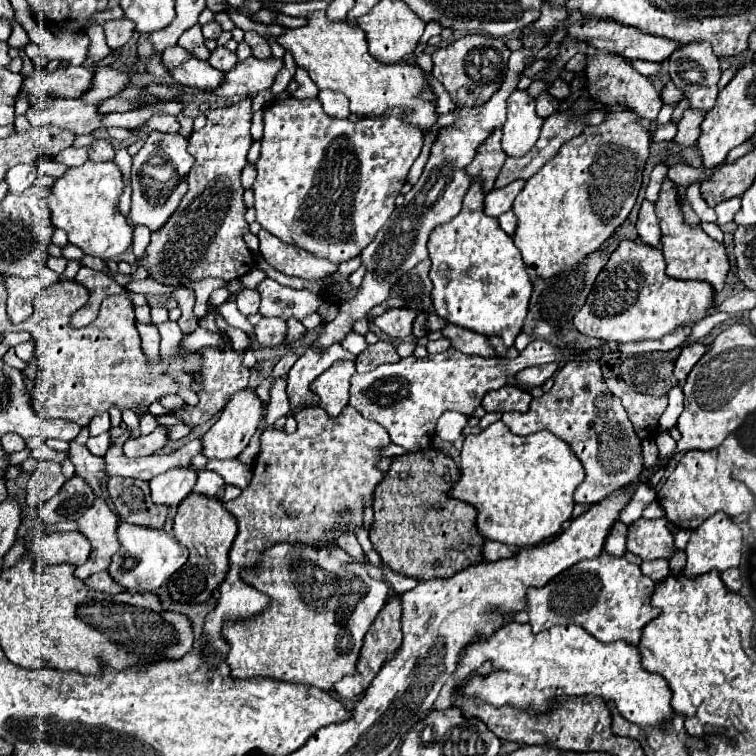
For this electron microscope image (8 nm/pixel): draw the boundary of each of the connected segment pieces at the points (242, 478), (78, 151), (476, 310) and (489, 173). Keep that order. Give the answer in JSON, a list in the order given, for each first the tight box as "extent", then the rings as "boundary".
[{"extent":[204,458,253,488],"boundary":[[[234,458],[234,460],[210,460],[204,470],[218,472],[226,480],[226,484],[246,488],[253,476],[253,468],[246,467],[252,466],[245,465],[238,458]]]},{"extent":[54,146,88,166],"boundary":[[[70,146],[70,148],[62,150],[54,160],[64,162],[66,166],[80,166],[82,162],[88,160],[88,146],[84,146],[84,148],[74,148],[74,146]]]},{"extent":[428,182,532,346],"boundary":[[[480,182],[468,188],[460,214],[432,230],[428,252],[432,260],[430,280],[434,284],[434,312],[450,324],[484,336],[502,336],[504,344],[512,346],[528,316],[532,284],[512,236],[500,228],[498,220],[484,214]]]},{"extent":[466,130,506,192],"boundary":[[[494,130],[488,134],[486,142],[478,146],[478,152],[474,160],[466,166],[466,172],[470,176],[484,178],[484,192],[490,192],[496,176],[504,166],[504,160],[506,160],[506,154],[500,148],[500,130]]]}]

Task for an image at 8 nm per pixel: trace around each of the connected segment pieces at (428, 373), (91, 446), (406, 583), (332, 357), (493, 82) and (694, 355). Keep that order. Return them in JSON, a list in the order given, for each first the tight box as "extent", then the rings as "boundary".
[{"extent":[350,340,574,452],"boundary":[[[534,340],[516,358],[482,358],[464,354],[454,348],[448,348],[440,354],[428,354],[424,358],[408,356],[396,364],[384,364],[374,372],[356,372],[350,386],[350,406],[356,408],[364,418],[382,424],[394,444],[410,452],[418,452],[430,446],[436,422],[446,410],[472,414],[490,390],[506,386],[506,382],[518,370],[546,362],[564,362],[574,354],[574,350],[556,348],[546,340]]]},{"extent":[86,432,110,456],"boundary":[[[104,432],[104,434],[100,434],[100,436],[92,436],[92,438],[88,438],[86,446],[88,446],[88,450],[90,450],[92,454],[104,456],[106,450],[108,450],[108,446],[110,446],[110,434]]]},{"extent":[384,568,418,594],"boundary":[[[384,568],[384,574],[386,574],[386,580],[390,580],[392,588],[394,588],[398,594],[402,594],[404,590],[410,590],[410,588],[414,588],[414,586],[418,584],[418,580],[408,578],[408,576],[404,576],[404,574],[398,574],[398,572],[392,572],[392,570],[388,570],[388,568]]]},{"extent":[288,342,356,408],"boundary":[[[340,342],[328,346],[326,350],[316,350],[308,346],[306,352],[296,360],[296,364],[288,372],[288,392],[292,408],[300,404],[316,404],[318,398],[310,392],[310,382],[318,378],[324,370],[328,370],[334,362],[340,360],[354,360],[356,356],[342,348]]]},{"extent":[432,34,510,106],"boundary":[[[466,34],[452,44],[432,52],[432,76],[444,84],[456,106],[482,106],[492,98],[498,86],[502,86],[502,78],[506,78],[508,70],[508,58],[510,50],[504,40],[484,34]]]},{"extent":[674,344,706,380],"boundary":[[[690,344],[690,346],[684,346],[676,364],[674,364],[674,376],[678,380],[684,380],[688,376],[688,372],[692,370],[692,366],[702,358],[702,354],[706,352],[706,346],[702,344]]]}]

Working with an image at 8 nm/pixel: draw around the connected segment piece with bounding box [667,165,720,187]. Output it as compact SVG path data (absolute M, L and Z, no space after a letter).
M676 165L668 168L667 176L677 185L689 186L697 181L704 181L708 176L712 175L718 168L706 169L704 167L692 168L687 165Z

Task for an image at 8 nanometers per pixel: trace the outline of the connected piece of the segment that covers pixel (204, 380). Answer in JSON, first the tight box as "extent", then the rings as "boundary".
{"extent":[170,308,250,428],"boundary":[[[218,308],[208,310],[208,314],[198,322],[200,328],[204,328],[204,330],[208,330],[208,332],[218,332],[218,334],[222,334],[222,338],[224,338],[224,346],[222,346],[222,348],[206,346],[206,348],[200,348],[200,350],[198,350],[198,356],[200,356],[202,366],[200,366],[200,372],[198,372],[200,390],[198,390],[196,394],[200,396],[200,402],[198,402],[196,406],[184,404],[182,408],[170,412],[174,418],[182,420],[182,424],[186,424],[186,426],[190,426],[190,428],[212,422],[212,418],[216,418],[216,416],[220,414],[220,410],[224,408],[224,404],[228,402],[226,398],[230,398],[234,392],[246,388],[248,382],[250,382],[250,368],[246,368],[246,366],[242,364],[242,360],[236,356],[236,352],[232,350],[232,342],[230,342],[230,338],[228,338],[228,334],[222,332],[222,330],[216,326],[216,316],[218,316]]]}

